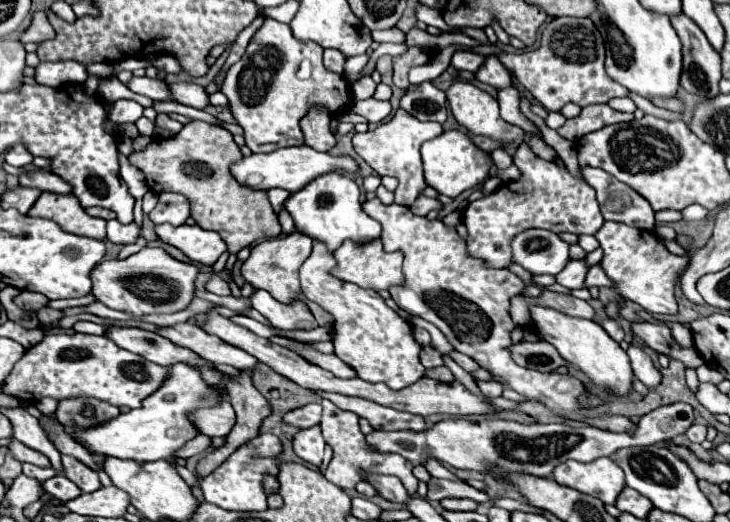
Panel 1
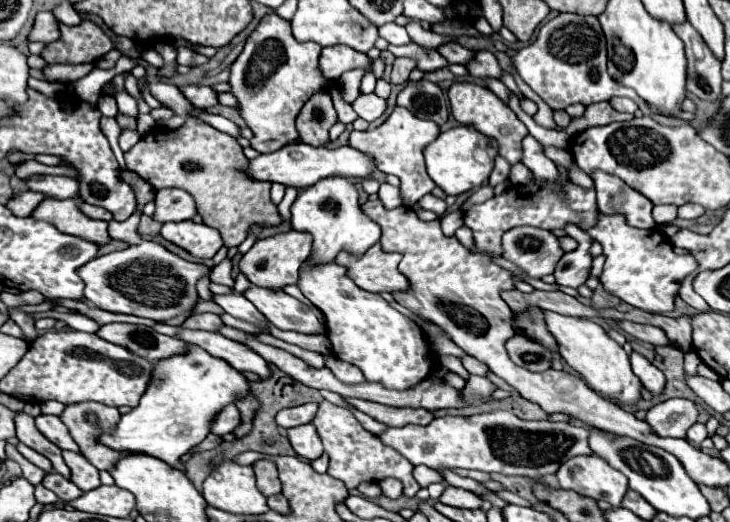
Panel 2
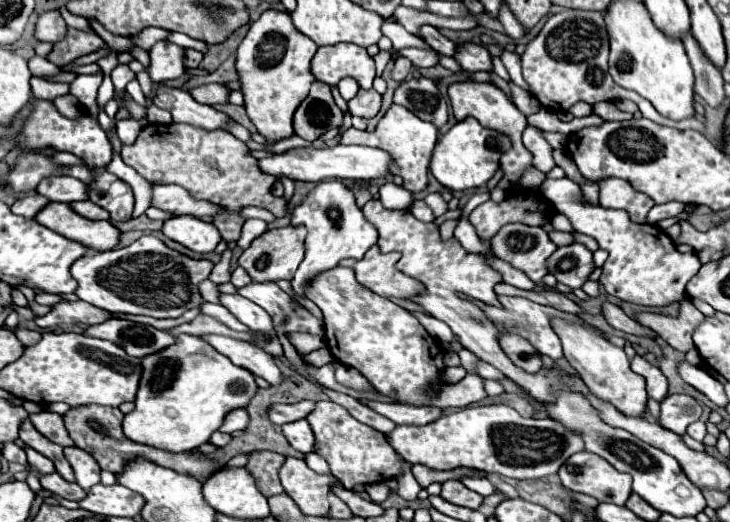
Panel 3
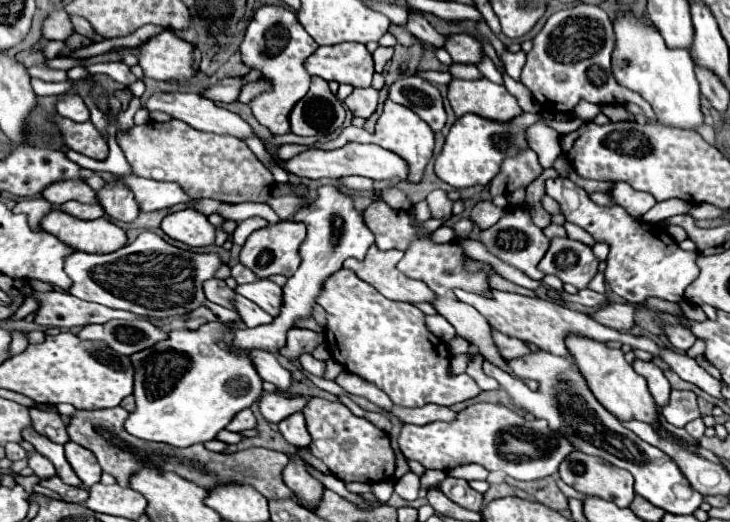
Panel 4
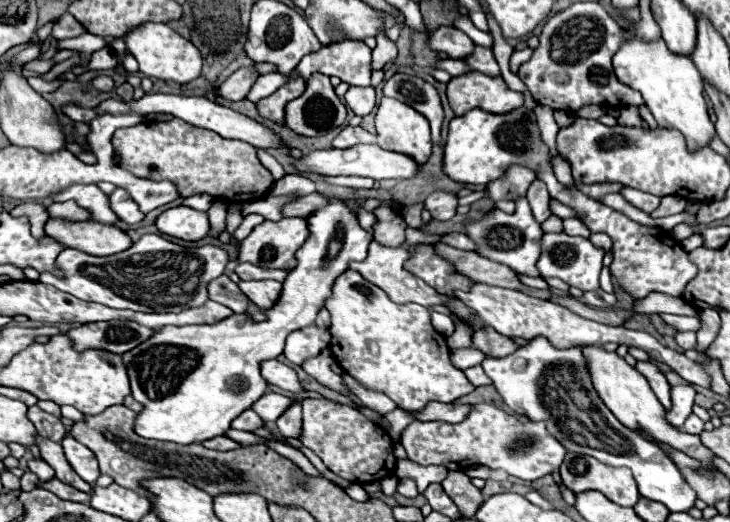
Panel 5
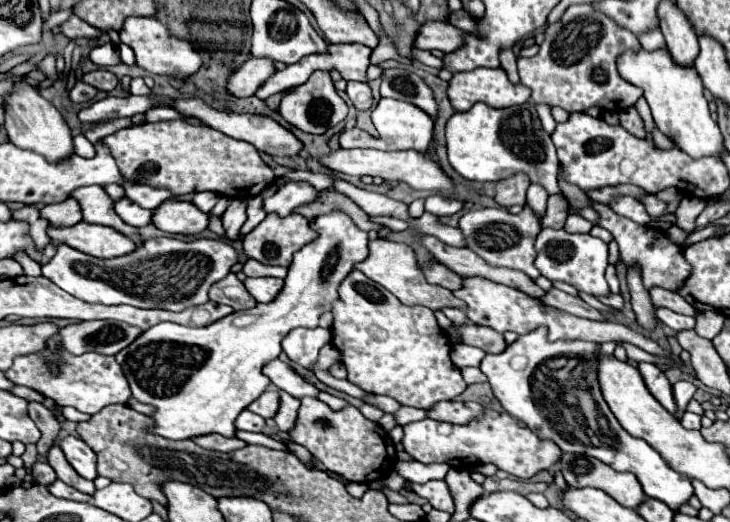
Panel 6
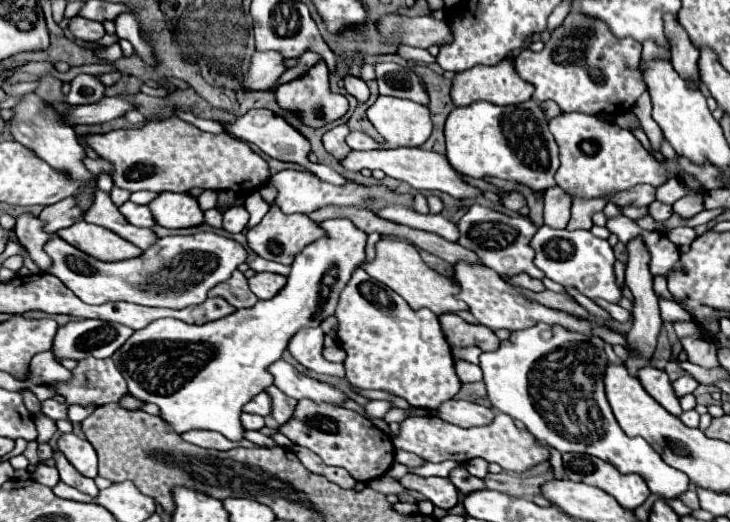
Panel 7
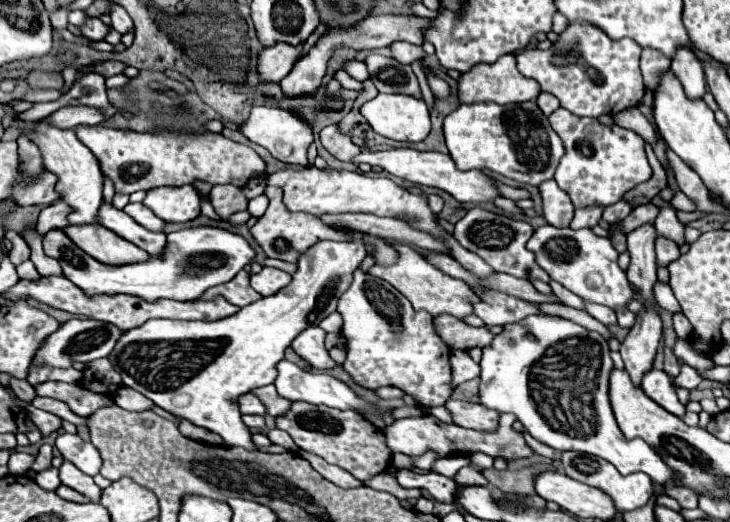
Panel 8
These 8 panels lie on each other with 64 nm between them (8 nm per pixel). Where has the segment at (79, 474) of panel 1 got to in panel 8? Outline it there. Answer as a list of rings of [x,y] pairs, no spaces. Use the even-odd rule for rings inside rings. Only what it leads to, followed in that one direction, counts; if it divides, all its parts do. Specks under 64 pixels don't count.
[[[64,434],[58,436],[56,440],[56,448],[60,450],[60,454],[64,456],[64,460],[72,462],[74,466],[78,466],[82,472],[96,476],[100,466],[102,466],[102,458],[100,452],[96,450],[96,446],[92,446],[90,442],[84,442],[78,434]]]

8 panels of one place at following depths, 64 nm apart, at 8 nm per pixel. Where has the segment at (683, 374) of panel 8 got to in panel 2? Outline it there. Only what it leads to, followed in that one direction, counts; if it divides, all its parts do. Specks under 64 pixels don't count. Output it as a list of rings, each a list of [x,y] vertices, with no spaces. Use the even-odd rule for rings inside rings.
[[[670,398],[648,410],[646,422],[660,436],[686,438],[686,430],[698,420],[698,408],[692,400]]]

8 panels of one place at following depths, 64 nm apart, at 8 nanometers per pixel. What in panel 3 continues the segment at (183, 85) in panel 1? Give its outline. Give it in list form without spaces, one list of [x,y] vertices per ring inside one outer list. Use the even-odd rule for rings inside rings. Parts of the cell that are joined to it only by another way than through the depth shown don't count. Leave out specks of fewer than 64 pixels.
[[[206,84],[206,86],[198,86],[190,92],[194,96],[194,100],[202,102],[202,104],[228,104],[230,98],[230,88],[226,84]]]

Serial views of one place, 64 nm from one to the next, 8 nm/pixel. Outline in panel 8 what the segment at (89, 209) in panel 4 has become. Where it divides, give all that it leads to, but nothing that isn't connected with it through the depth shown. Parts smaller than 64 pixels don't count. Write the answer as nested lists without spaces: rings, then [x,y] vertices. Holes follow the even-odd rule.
[[[56,200],[54,204],[42,208],[38,222],[36,222],[36,232],[46,234],[52,228],[66,228],[68,212],[70,212],[70,208],[68,208],[68,204],[64,204],[64,200]]]

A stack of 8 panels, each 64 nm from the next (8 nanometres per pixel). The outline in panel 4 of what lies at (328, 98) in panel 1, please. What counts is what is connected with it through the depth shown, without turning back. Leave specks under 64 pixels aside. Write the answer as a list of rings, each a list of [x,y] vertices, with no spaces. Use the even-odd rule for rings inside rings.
[[[264,4],[254,12],[254,18],[248,24],[244,42],[240,44],[240,52],[242,52],[244,64],[248,64],[250,68],[258,68],[264,78],[274,82],[272,92],[260,94],[250,102],[252,114],[260,124],[268,126],[270,132],[286,134],[290,130],[288,114],[292,106],[308,92],[308,86],[310,86],[310,74],[304,70],[304,60],[316,48],[318,48],[316,40],[312,40],[306,28],[302,28],[302,24],[296,20],[296,12],[274,4]]]

